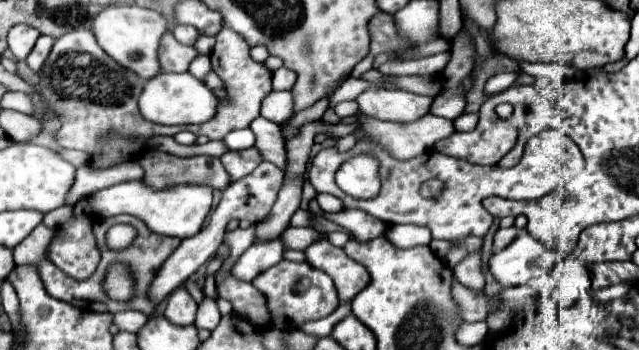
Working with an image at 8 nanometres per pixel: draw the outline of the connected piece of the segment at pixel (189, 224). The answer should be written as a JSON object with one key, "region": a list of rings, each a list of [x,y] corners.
{"region":[[[136,179],[136,181],[126,181],[126,183],[112,185],[108,189],[96,191],[90,199],[90,205],[96,215],[128,213],[142,219],[148,225],[148,229],[158,235],[188,239],[202,229],[202,223],[206,215],[210,213],[212,189],[208,185],[174,185],[166,189],[154,189],[146,185],[144,179]]]}

